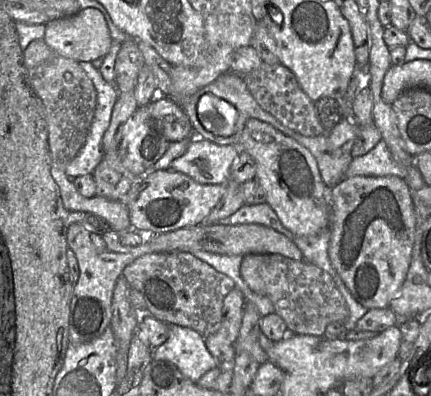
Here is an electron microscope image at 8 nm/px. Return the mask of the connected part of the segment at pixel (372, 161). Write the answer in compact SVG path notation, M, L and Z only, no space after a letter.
M383 139L367 154L353 158L345 173L345 177L391 175L404 178L405 169L393 159Z

